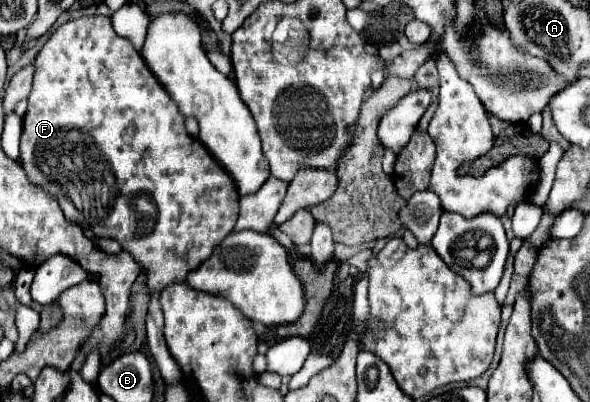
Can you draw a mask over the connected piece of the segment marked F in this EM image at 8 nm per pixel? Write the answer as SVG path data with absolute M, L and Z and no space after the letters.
M81 16L79 20L71 20L61 24L51 38L43 44L43 48L37 52L35 56L35 76L33 76L33 86L31 86L31 94L27 98L29 106L27 112L23 116L23 134L21 134L21 166L27 172L27 178L31 184L39 186L43 192L51 194L65 218L69 222L79 224L83 230L91 230L95 236L105 236L105 238L113 238L121 244L123 250L127 250L129 254L133 254L133 258L143 264L145 270L149 270L147 274L147 286L151 290L151 304L149 304L149 316L147 316L147 348L165 380L165 386L175 386L175 384L183 384L185 378L181 376L181 368L175 362L175 358L169 354L165 338L163 338L163 316L161 316L161 306L159 306L159 294L161 288L169 286L175 280L185 280L187 272L191 272L193 268L197 268L203 260L207 260L213 252L213 248L235 228L237 222L237 214L239 214L239 196L237 196L237 188L231 180L231 176L217 164L217 160L213 160L211 166L211 154L207 152L207 148L197 140L191 138L185 132L185 118L179 114L177 106L173 104L171 96L165 92L165 88L161 88L159 80L149 72L149 68L145 66L145 62L141 60L139 52L135 50L133 42L129 38L119 36L113 30L111 18L109 16Z

